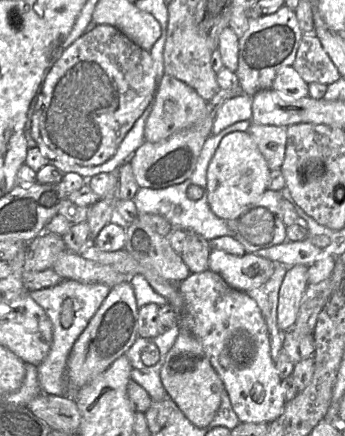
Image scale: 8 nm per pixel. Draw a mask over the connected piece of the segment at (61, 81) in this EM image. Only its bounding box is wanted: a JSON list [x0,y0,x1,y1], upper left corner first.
[31,24,156,166]

